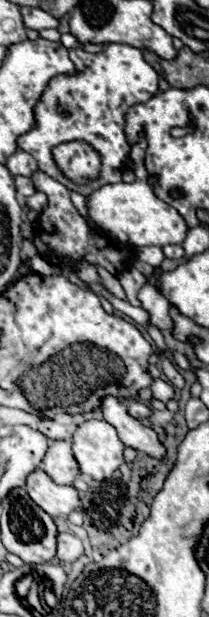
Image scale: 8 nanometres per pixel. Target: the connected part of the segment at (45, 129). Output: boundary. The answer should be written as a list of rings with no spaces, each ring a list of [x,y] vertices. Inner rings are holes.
[[[122,43],[106,45],[98,53],[88,53],[82,47],[74,47],[74,49],[70,49],[70,59],[76,65],[78,75],[58,75],[56,79],[52,79],[48,83],[40,103],[36,105],[36,123],[38,125],[36,125],[36,129],[24,133],[18,139],[18,147],[22,151],[30,153],[38,161],[38,167],[46,175],[60,181],[70,191],[78,191],[86,197],[92,191],[100,189],[104,183],[118,183],[122,179],[122,173],[126,169],[126,159],[128,159],[128,153],[130,153],[130,145],[126,143],[126,137],[124,137],[124,115],[126,115],[128,107],[132,107],[136,103],[146,103],[150,97],[156,95],[156,91],[158,91],[158,73],[144,61],[140,49],[128,47],[128,45],[122,45]],[[68,141],[84,141],[84,143],[92,145],[94,151],[100,155],[102,163],[100,163],[100,175],[96,179],[90,179],[84,185],[78,185],[58,169],[58,165],[54,161],[54,155],[52,155],[52,149],[56,145],[68,143]]]

